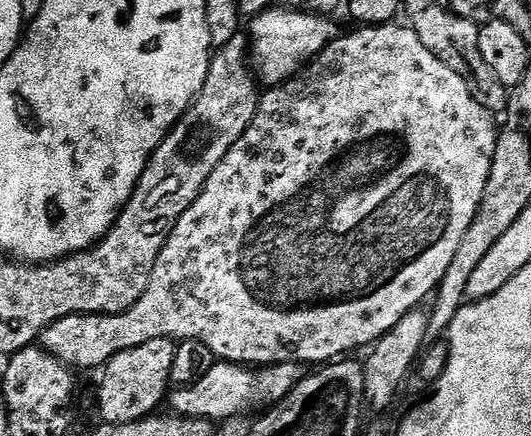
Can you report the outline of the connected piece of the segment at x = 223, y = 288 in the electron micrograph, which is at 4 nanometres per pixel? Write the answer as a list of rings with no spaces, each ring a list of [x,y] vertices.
[[[391,21],[385,25],[362,25],[359,31],[331,38],[321,55],[298,74],[269,88],[261,96],[258,112],[248,129],[228,149],[224,161],[208,177],[204,189],[192,201],[189,209],[176,221],[170,230],[164,249],[158,254],[158,264],[152,269],[148,289],[144,297],[126,311],[115,315],[69,315],[60,317],[40,336],[42,350],[55,355],[68,367],[95,367],[101,369],[116,353],[124,349],[136,349],[144,341],[153,339],[199,339],[212,349],[215,360],[243,365],[269,365],[272,363],[300,363],[325,365],[339,357],[351,354],[353,347],[366,347],[377,343],[378,338],[388,333],[409,311],[429,300],[438,290],[438,284],[448,270],[452,257],[459,248],[464,233],[476,217],[477,209],[492,169],[493,153],[496,151],[499,128],[494,125],[495,116],[468,89],[451,67],[444,65],[420,41],[418,34],[409,26],[397,27]]]

